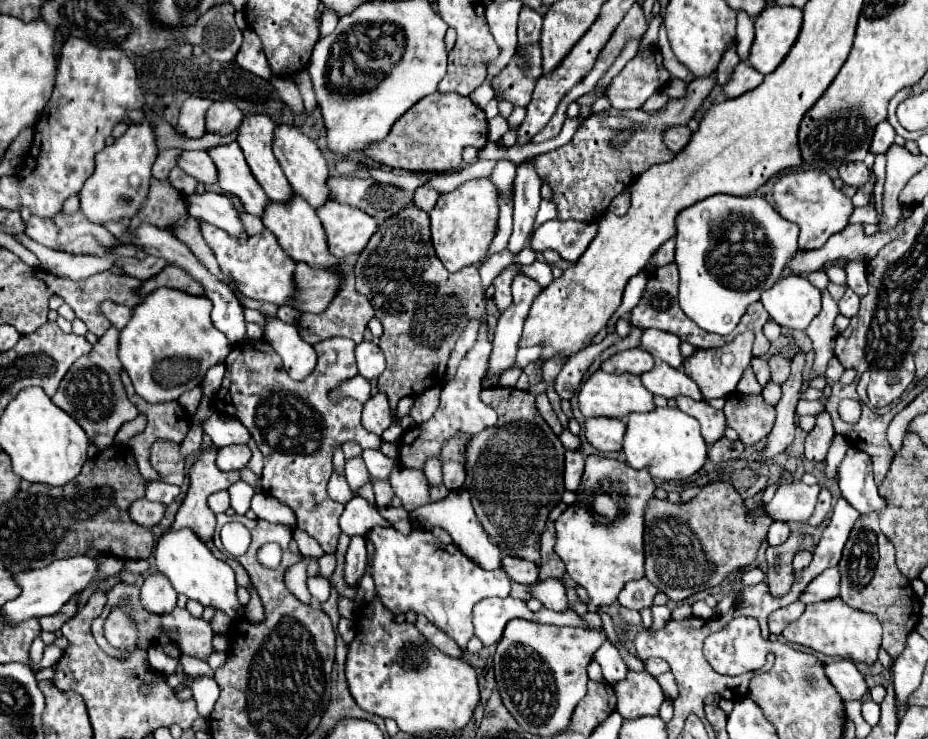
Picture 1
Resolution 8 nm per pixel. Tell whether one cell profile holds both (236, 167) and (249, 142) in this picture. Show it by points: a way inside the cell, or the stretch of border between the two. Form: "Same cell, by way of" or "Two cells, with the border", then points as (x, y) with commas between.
Two cells, with the border (236, 142), (243, 150), (247, 165), (251, 168), (254, 178), (259, 182), (270, 202)

